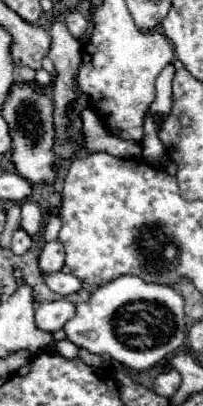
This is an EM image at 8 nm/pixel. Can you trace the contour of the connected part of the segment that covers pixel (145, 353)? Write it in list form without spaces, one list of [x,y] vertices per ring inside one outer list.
[[[119,276],[99,286],[87,300],[77,302],[75,316],[63,330],[77,348],[109,356],[131,370],[149,370],[183,344],[187,334],[183,316],[183,298],[175,288],[147,284],[139,276]]]

